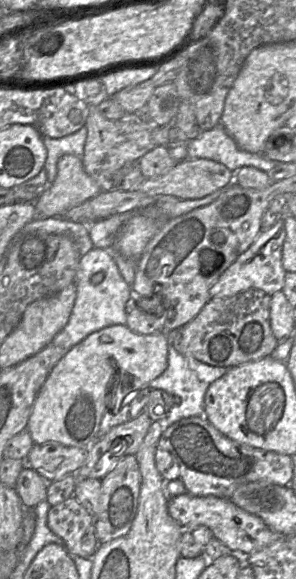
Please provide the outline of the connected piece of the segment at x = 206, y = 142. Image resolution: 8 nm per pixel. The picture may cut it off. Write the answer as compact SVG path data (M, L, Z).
M220 123L190 140L187 151L187 159L211 159L224 164L233 172L244 166L252 166L267 173L277 163L262 154L240 149Z

